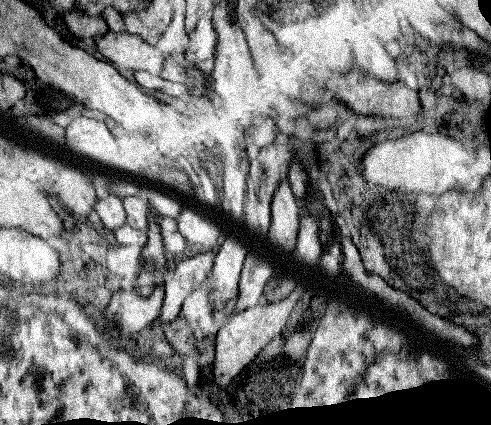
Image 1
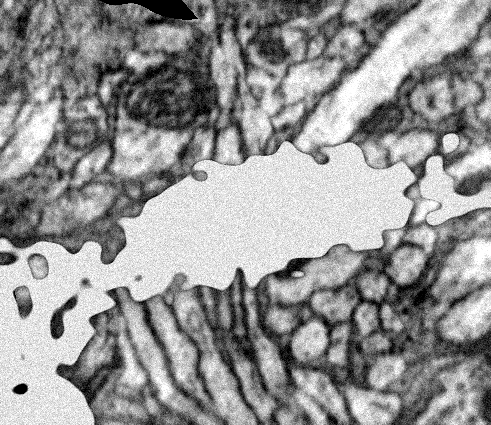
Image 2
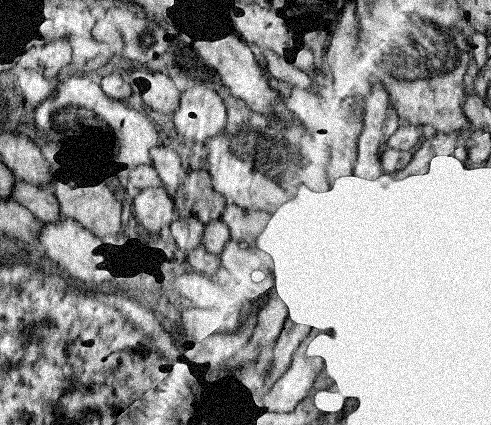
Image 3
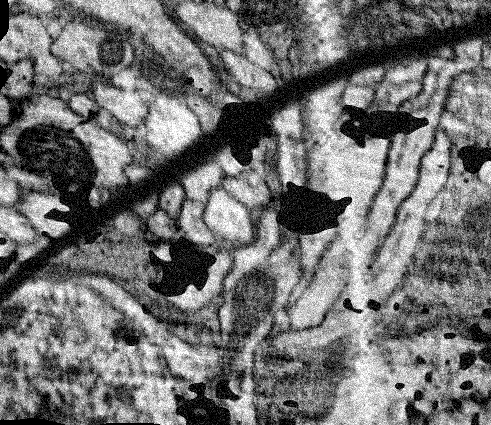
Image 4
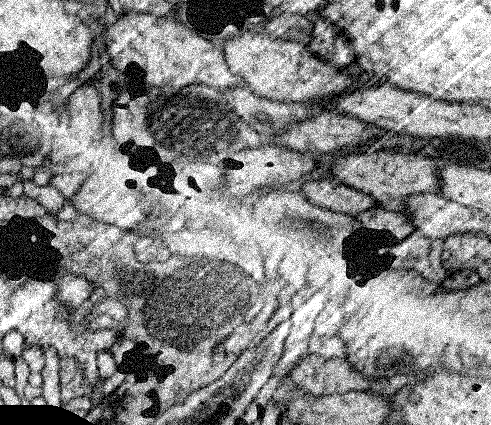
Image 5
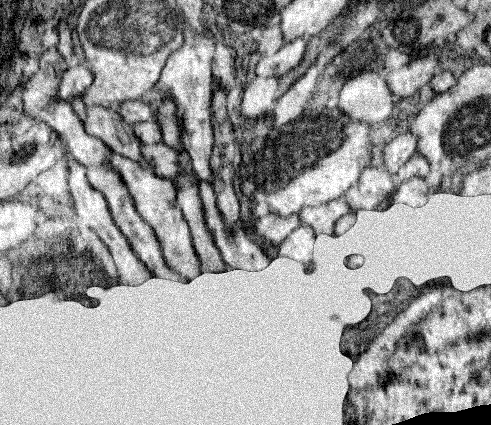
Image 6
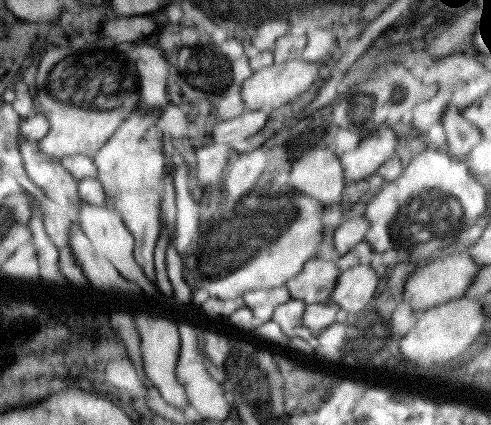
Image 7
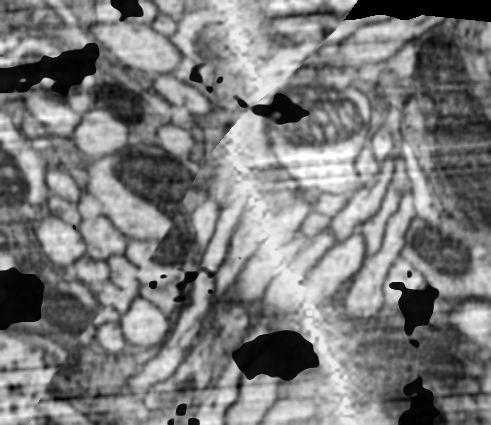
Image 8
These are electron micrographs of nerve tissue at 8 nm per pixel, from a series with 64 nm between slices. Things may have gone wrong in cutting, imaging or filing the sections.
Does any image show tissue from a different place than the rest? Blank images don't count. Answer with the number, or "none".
5

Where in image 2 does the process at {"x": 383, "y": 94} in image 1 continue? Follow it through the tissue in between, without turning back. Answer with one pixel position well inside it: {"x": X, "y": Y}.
{"x": 69, "y": 214}

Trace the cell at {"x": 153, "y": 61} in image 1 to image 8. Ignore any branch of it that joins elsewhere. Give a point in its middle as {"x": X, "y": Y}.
{"x": 137, "y": 47}

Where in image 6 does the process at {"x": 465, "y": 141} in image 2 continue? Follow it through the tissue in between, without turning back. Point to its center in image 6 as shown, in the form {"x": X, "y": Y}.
{"x": 444, "y": 81}

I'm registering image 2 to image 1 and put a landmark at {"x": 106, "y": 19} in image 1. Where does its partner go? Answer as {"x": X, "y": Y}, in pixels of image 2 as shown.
{"x": 321, "y": 48}

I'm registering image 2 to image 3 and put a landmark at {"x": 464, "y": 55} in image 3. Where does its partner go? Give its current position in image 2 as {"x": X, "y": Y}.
{"x": 120, "y": 98}

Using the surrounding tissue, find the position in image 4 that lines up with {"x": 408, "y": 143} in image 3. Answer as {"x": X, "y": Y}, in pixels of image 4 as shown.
{"x": 368, "y": 82}

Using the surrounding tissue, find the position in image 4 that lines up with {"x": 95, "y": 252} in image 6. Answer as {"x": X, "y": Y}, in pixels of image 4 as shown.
{"x": 434, "y": 216}

